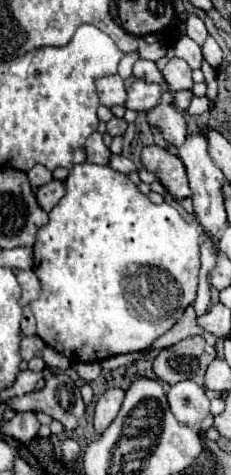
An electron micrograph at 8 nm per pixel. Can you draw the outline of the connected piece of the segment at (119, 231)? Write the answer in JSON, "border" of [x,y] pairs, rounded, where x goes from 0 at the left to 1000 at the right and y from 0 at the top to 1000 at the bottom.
{"border":[[[359,341],[333,345],[290,379],[281,379],[290,404],[281,413],[255,421],[255,429],[212,446],[212,467],[160,488],[160,522],[152,526],[152,577],[177,589],[177,623],[134,636],[134,653],[160,669],[160,707],[221,728],[229,737],[247,737],[255,745],[273,745],[281,754],[299,754],[307,762],[420,762],[506,749],[506,745],[550,745],[550,741],[593,741],[593,737],[628,737],[654,728],[662,716],[680,716],[688,707],[706,707],[801,657],[801,648],[844,632],[853,619],[853,581],[861,581],[861,514],[870,514],[870,480],[853,472],[818,472],[792,463],[792,455],[723,425],[706,429],[662,429],[645,425],[645,417],[628,408],[610,408],[593,400],[593,392],[558,379],[550,366],[524,366],[472,349],[429,349],[429,345],[394,345],[394,341]]]}

